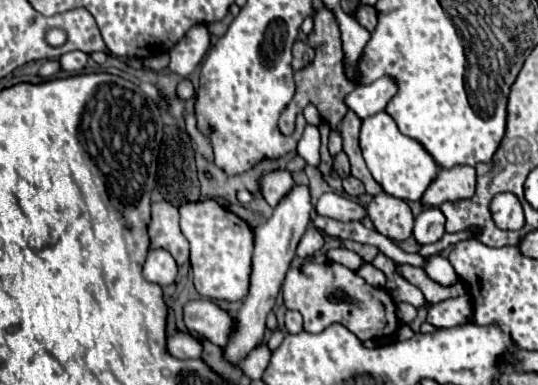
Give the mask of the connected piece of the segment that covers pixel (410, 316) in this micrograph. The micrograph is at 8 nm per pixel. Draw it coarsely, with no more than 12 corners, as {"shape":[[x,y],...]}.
{"shape":[[409,303],[397,305],[401,323],[411,323],[417,309]]}

